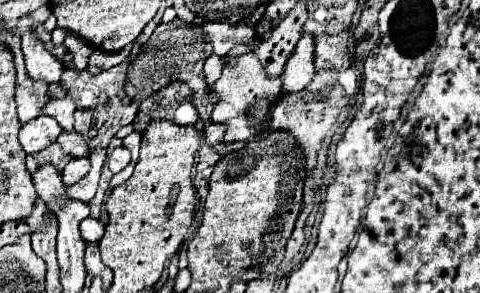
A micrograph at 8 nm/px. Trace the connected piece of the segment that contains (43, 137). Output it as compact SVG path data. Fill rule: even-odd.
M39 116L34 122L22 126L20 130L20 146L26 154L36 154L56 142L62 128L58 122L49 116Z

